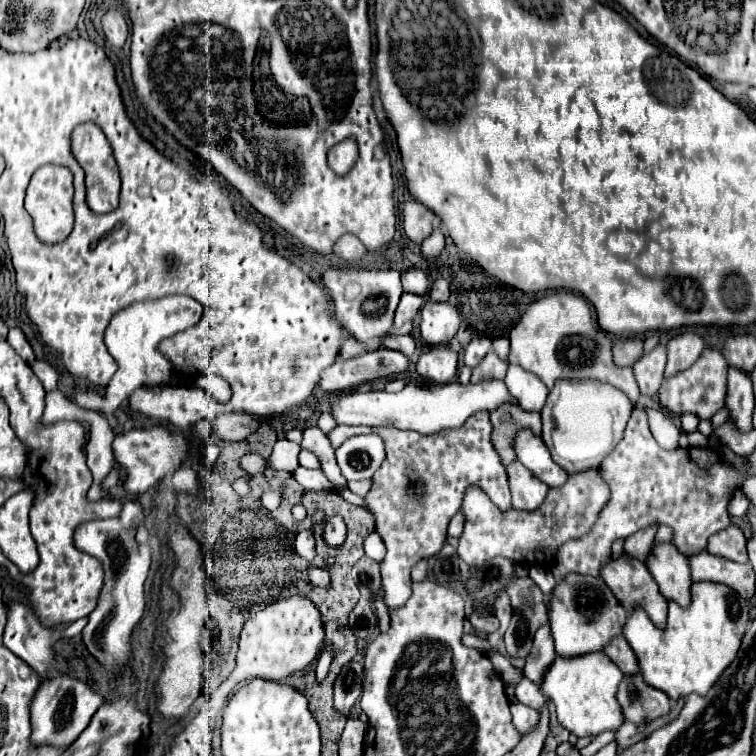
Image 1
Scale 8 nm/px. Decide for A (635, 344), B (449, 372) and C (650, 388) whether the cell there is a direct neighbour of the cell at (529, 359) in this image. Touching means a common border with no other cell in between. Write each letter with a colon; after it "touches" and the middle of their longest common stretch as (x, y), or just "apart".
A: touches (613, 357)
B: apart
C: touches (636, 382)

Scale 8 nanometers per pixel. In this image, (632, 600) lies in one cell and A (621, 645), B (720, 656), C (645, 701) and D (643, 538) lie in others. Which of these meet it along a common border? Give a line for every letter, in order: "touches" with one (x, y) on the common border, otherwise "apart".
A: apart
B: touches (650, 618)
C: apart
D: touches (634, 557)

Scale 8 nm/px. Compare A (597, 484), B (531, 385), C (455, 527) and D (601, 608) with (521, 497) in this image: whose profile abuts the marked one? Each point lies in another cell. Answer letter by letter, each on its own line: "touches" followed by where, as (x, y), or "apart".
A: touches (535, 507)
B: apart
C: apart
D: apart

